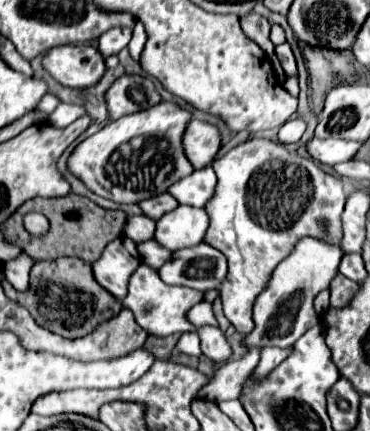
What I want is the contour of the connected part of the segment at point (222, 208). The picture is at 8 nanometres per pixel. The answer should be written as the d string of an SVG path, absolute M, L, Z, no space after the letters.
M253 138L235 146L213 162L217 190L203 206L209 214L209 230L203 242L229 258L229 274L219 288L225 316L239 334L253 330L251 306L265 288L273 268L289 254L301 236L317 236L341 242L341 212L345 206L343 182L325 172L309 156L289 152L283 144Z

